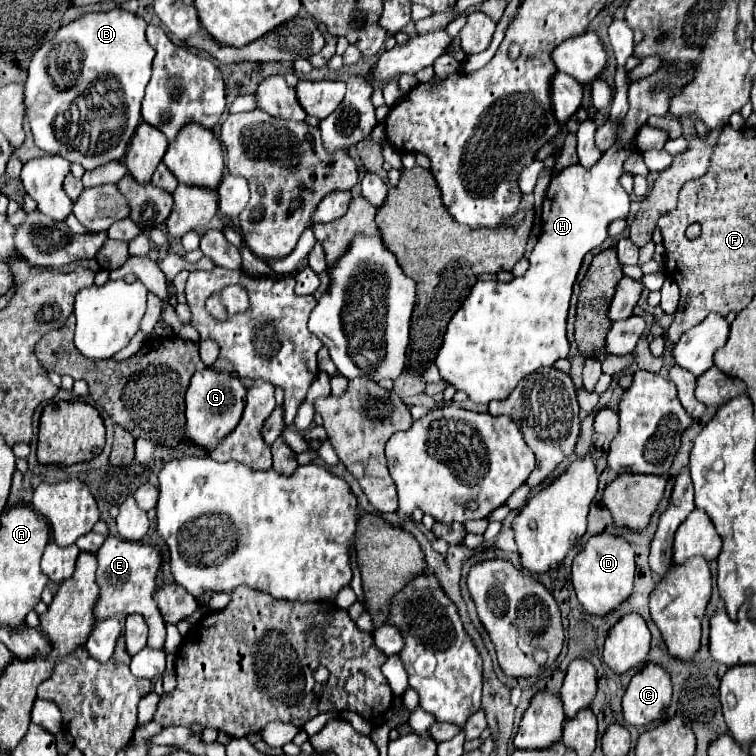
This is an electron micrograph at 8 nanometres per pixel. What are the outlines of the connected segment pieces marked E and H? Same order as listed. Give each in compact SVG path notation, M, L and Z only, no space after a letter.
M108 536L106 542L102 544L102 548L96 552L98 558L98 572L96 572L96 580L98 580L98 588L100 588L100 596L94 602L94 620L106 620L110 616L118 616L118 614L142 614L150 634L148 634L148 646L150 648L164 648L164 640L166 640L166 624L158 612L156 602L152 600L152 594L156 590L156 572L160 566L160 552L152 546L140 544L140 542L126 542L114 536Z
M656 70L652 76L630 84L628 88L628 102L630 110L624 116L624 120L618 124L618 140L612 148L608 148L602 158L594 164L594 168L584 168L580 164L568 166L562 172L552 176L552 182L546 190L544 204L542 204L542 232L538 236L538 242L530 254L530 268L524 276L514 278L512 282L476 282L474 288L470 290L470 296L464 300L460 310L454 314L450 320L442 348L436 358L436 366L440 370L440 376L450 382L456 390L462 390L468 394L472 402L488 404L494 398L506 398L516 384L528 376L528 372L534 372L536 368L542 366L552 366L556 360L566 358L570 352L570 344L566 338L566 316L568 316L568 306L570 306L570 296L572 296L572 286L576 280L576 274L580 270L580 264L584 256L598 248L606 238L608 238L608 226L610 222L618 218L628 216L630 208L630 198L620 186L620 176L624 174L622 164L626 162L628 156L638 154L636 144L634 144L634 132L646 124L648 116L656 114L662 116L662 112L668 110L668 92L660 92L656 96L650 94L652 86L666 86L666 84L682 84L686 76L674 76L672 80L666 76L664 70Z

